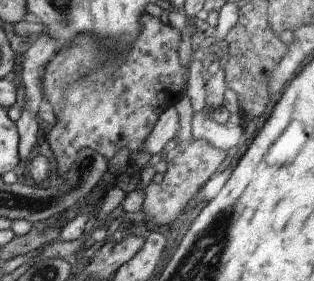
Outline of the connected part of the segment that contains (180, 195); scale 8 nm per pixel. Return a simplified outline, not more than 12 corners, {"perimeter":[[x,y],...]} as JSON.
{"perimeter":[[179,96],[180,119],[161,182],[143,191],[138,219],[147,227],[175,219],[225,151],[191,139],[191,103]]}

